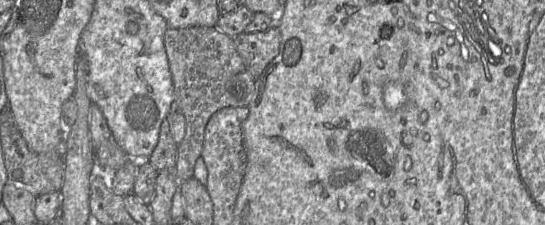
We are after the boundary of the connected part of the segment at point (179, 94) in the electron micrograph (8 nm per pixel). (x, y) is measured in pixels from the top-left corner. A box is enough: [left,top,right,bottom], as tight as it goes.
[164,26,255,182]

